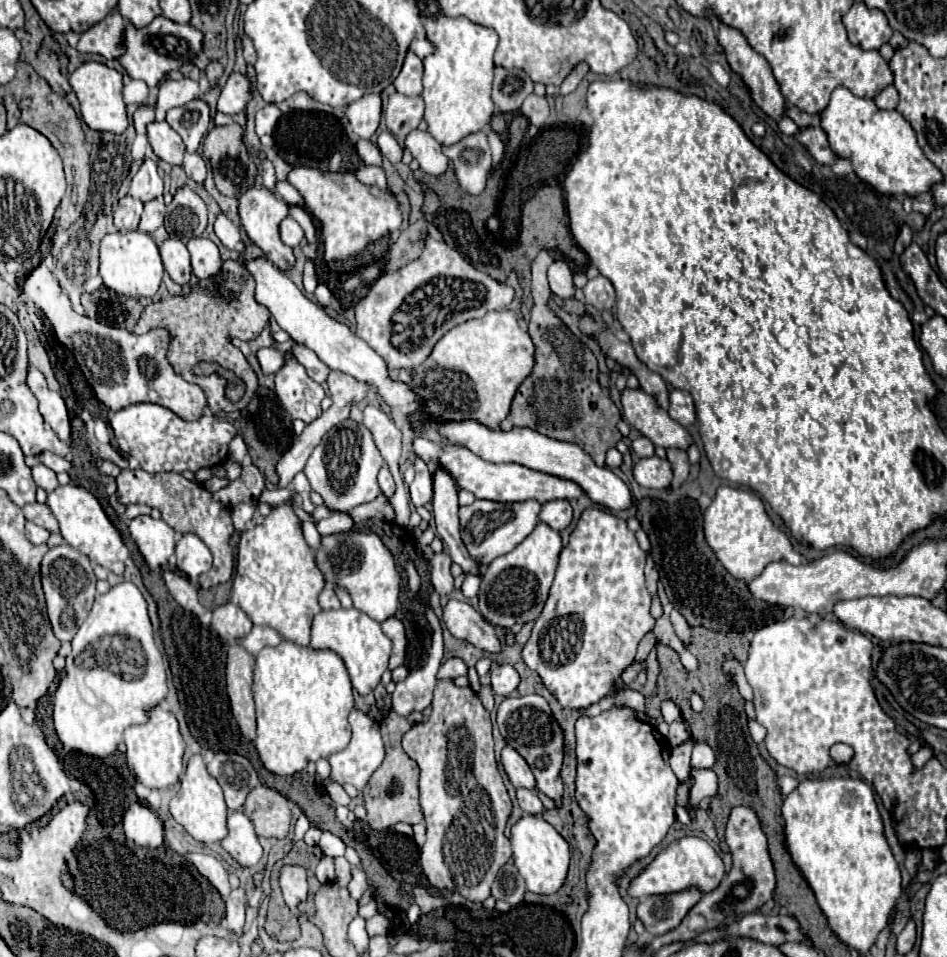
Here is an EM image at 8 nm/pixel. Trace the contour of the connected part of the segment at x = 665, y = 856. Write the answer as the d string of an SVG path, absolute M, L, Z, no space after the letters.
M684 837L680 841L674 841L670 847L666 847L648 867L646 871L632 881L630 895L632 897L648 897L648 895L662 895L662 893L678 893L690 887L700 889L702 893L714 891L722 879L724 879L724 863L720 855L700 837Z

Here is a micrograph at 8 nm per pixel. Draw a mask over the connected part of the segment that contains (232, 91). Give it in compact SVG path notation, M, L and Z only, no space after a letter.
M232 73L228 83L222 87L220 99L218 99L218 111L226 115L242 113L244 107L252 101L252 89L250 89L250 77L244 73Z

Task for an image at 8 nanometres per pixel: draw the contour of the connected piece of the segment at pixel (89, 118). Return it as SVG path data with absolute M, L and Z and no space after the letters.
M90 61L80 65L72 77L70 77L70 85L80 101L80 113L84 123L94 129L94 131L110 131L110 133L124 133L128 127L128 115L126 115L126 105L122 101L122 73L118 73L116 69L98 63L98 61Z

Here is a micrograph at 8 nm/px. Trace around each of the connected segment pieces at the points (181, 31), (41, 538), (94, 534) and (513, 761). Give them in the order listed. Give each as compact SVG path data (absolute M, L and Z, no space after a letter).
M166 17L154 19L154 23L150 23L144 29L136 29L136 27L126 25L124 45L126 45L126 53L122 55L120 63L124 65L124 69L128 71L130 77L142 79L150 87L156 87L168 71L180 69L182 65L192 63L206 47L202 31L194 29L192 25L178 25Z
M26 521L26 537L32 541L32 543L46 543L48 537L50 537L50 531L44 529L44 527L38 527L36 523L30 523Z
M72 483L70 485L60 485L56 491L48 493L46 503L52 509L58 525L60 525L60 533L62 533L62 537L68 545L78 549L92 563L98 563L104 569L108 569L116 575L124 573L124 563L118 559L118 549L122 547L122 537L120 537L118 529L106 517L98 499L90 491L86 491L84 487L72 485Z
M508 745L502 751L502 765L504 765L504 769L506 769L508 777L510 777L510 783L516 789L520 789L520 787L530 789L530 791L536 789L536 779L534 779L532 771L530 771L528 763Z

